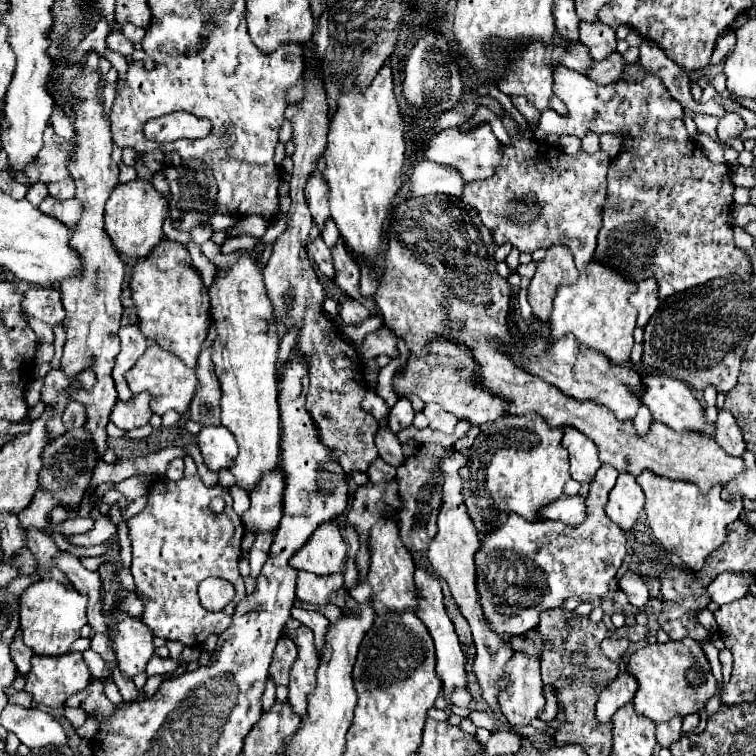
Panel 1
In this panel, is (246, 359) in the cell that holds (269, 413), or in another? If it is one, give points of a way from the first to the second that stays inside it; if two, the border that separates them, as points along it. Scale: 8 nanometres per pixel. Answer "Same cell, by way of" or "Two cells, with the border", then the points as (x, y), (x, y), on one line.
Same cell, by way of (250, 387)

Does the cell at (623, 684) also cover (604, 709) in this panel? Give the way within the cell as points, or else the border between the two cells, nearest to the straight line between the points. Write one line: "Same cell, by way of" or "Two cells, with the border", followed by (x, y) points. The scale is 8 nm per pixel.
Same cell, by way of (614, 695)

